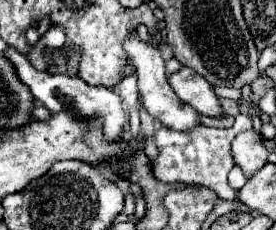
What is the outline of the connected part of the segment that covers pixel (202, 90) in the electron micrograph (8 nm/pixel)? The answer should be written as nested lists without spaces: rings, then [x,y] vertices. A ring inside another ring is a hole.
[[[184,67],[178,73],[172,73],[168,77],[168,83],[176,91],[176,95],[184,103],[190,103],[192,107],[196,107],[198,113],[212,117],[212,119],[222,117],[224,113],[222,103],[218,95],[214,93],[214,87],[204,77],[200,77],[196,71],[190,71],[190,67]]]

